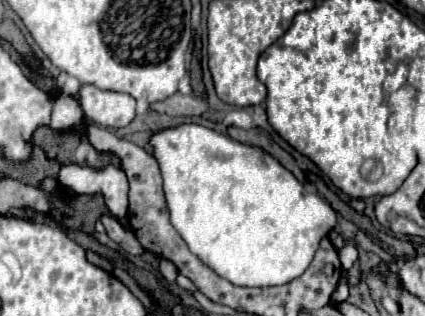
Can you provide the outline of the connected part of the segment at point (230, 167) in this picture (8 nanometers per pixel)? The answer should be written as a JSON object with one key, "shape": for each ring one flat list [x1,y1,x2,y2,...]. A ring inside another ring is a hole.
{"shape":[[198,124,166,128,154,134,150,144,162,170,172,226,194,256,236,286,282,286,302,276,320,240,336,226,336,214,330,204,300,184,290,170,262,148,240,144]]}

